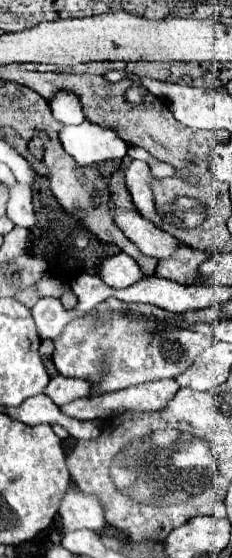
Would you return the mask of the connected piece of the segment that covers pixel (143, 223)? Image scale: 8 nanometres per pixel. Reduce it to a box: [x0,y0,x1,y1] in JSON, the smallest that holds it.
[110,208,178,258]

